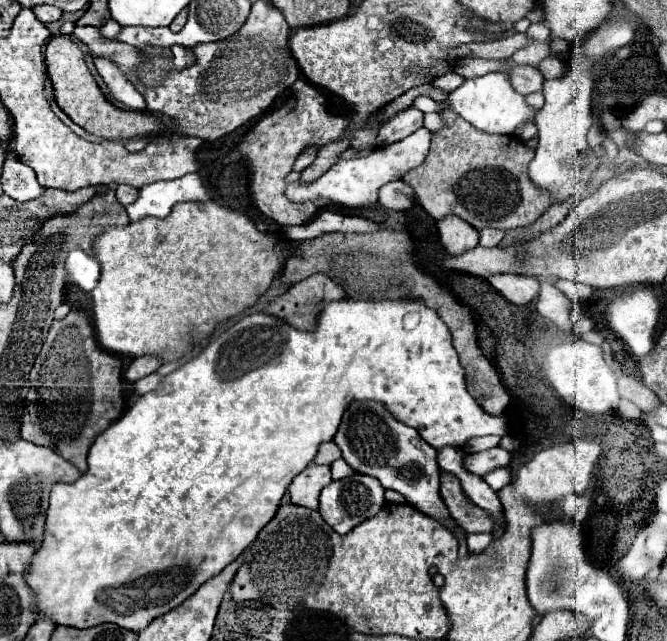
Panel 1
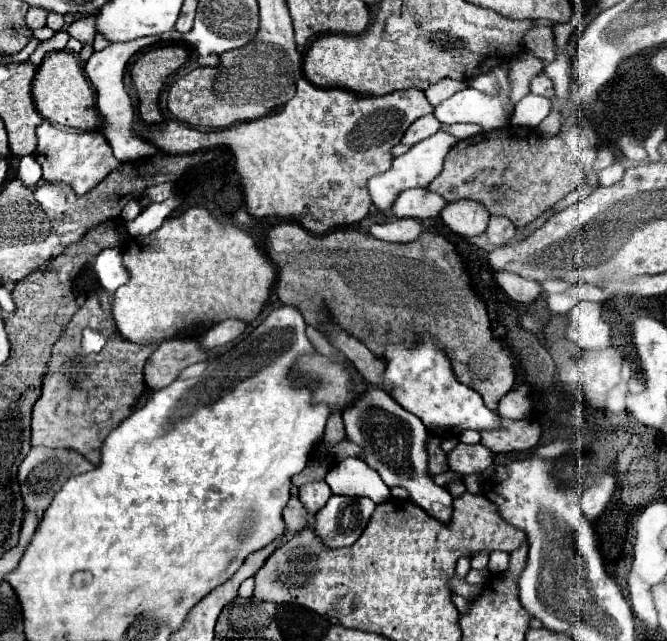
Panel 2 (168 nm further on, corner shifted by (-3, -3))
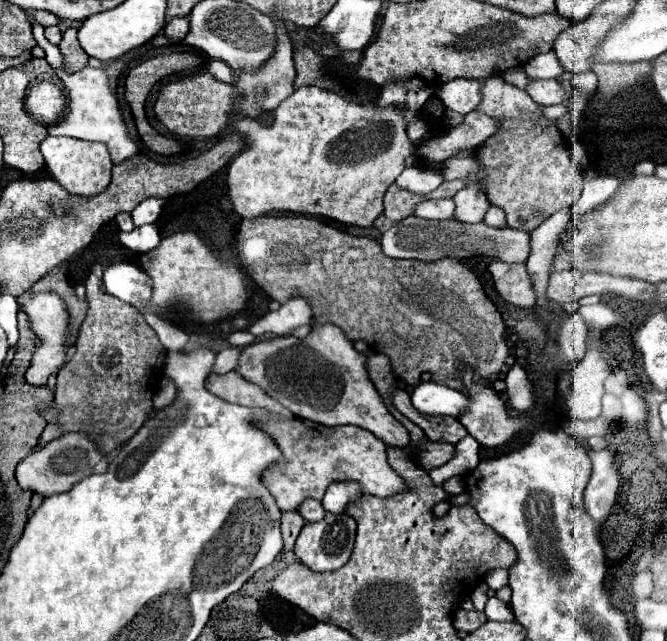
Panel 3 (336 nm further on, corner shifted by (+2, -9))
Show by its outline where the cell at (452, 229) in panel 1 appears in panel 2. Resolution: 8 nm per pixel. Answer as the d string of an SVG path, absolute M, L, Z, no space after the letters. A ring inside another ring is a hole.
M466 198L450 202L442 212L442 220L446 222L446 226L462 236L484 234L488 226L488 218L490 214L488 210L484 210L480 202Z

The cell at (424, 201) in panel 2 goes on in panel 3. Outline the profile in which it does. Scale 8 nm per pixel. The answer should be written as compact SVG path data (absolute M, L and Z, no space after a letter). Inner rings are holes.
M425 200L413 208L413 214L425 220L449 220L453 210L453 200Z

